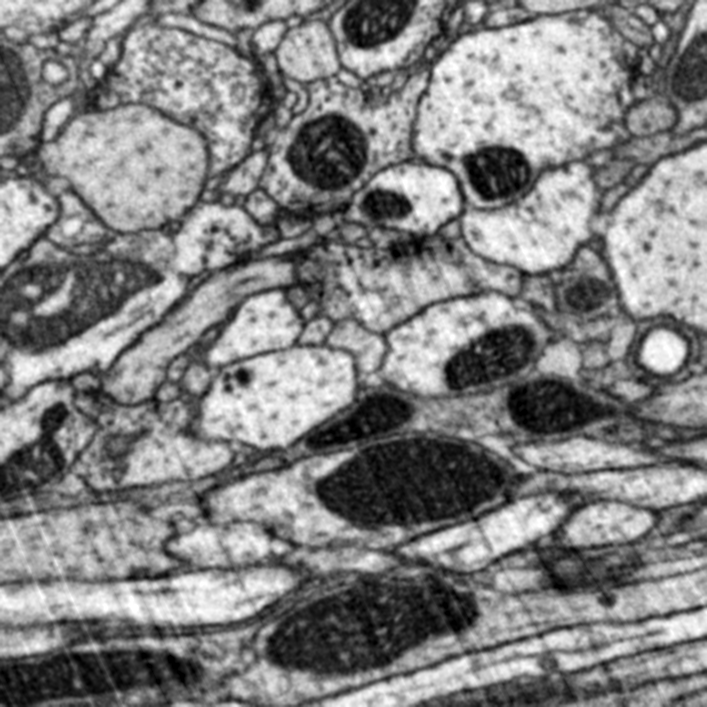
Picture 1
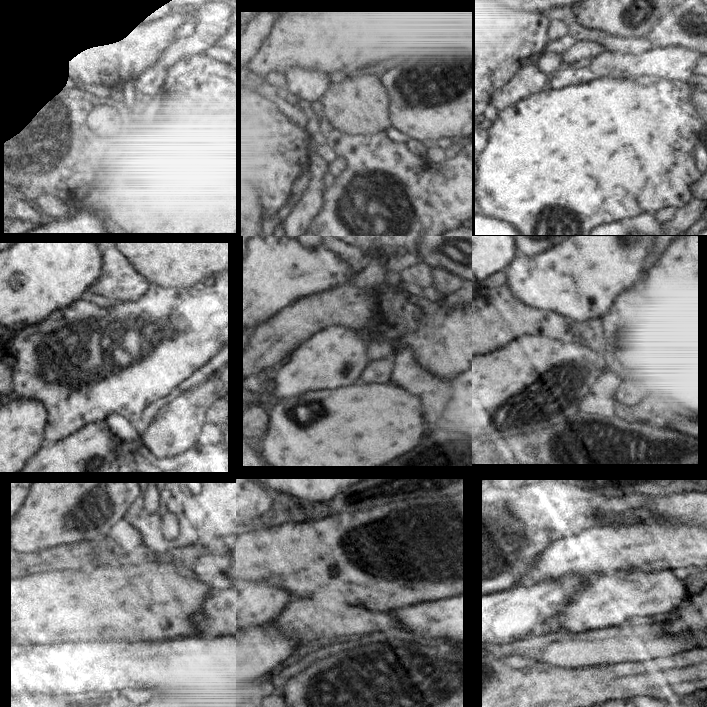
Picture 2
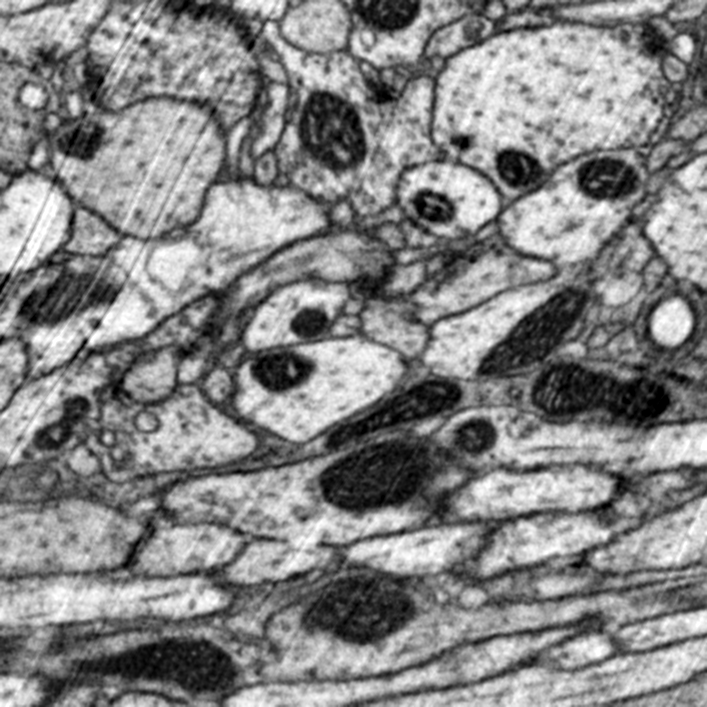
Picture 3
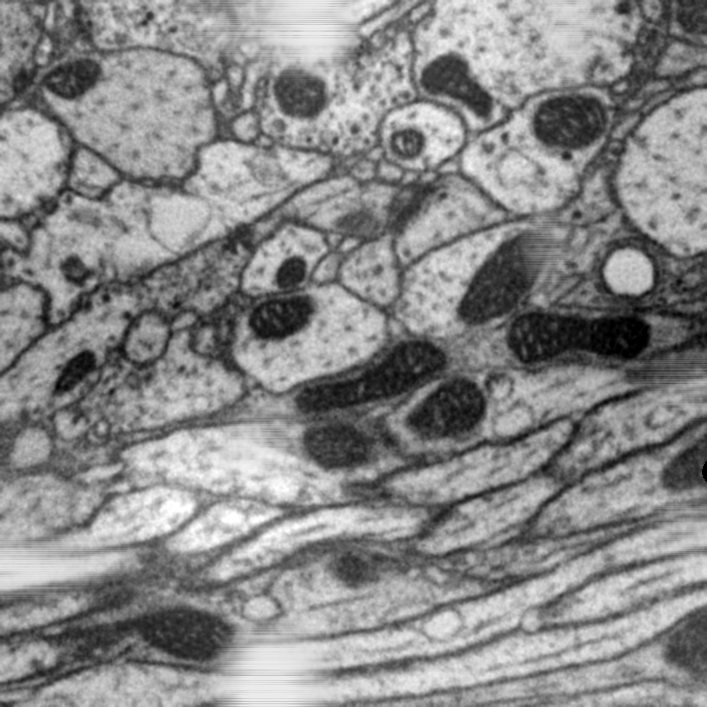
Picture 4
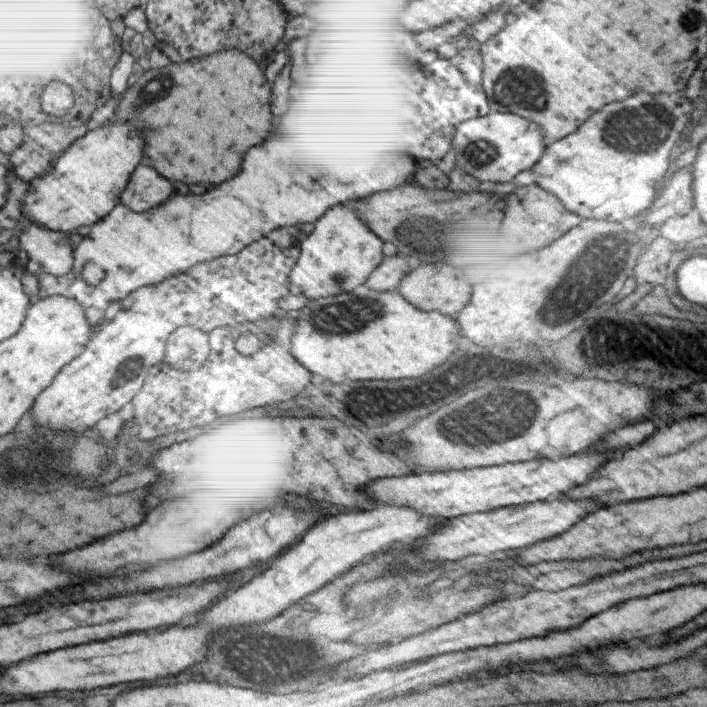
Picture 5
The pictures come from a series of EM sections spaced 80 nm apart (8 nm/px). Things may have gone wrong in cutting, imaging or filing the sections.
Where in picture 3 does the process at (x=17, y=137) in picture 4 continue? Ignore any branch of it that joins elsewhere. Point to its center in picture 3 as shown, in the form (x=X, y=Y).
(x=15, y=236)

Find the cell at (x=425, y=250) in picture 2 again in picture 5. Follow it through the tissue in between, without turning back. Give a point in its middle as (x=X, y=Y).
(x=499, y=146)

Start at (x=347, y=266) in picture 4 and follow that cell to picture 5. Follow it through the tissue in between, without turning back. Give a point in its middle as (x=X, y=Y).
(x=431, y=287)

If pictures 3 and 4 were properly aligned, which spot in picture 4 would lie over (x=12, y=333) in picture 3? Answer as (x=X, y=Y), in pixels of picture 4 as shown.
(x=16, y=284)

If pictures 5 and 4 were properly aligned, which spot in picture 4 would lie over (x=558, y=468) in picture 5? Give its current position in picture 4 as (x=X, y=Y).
(x=504, y=462)

